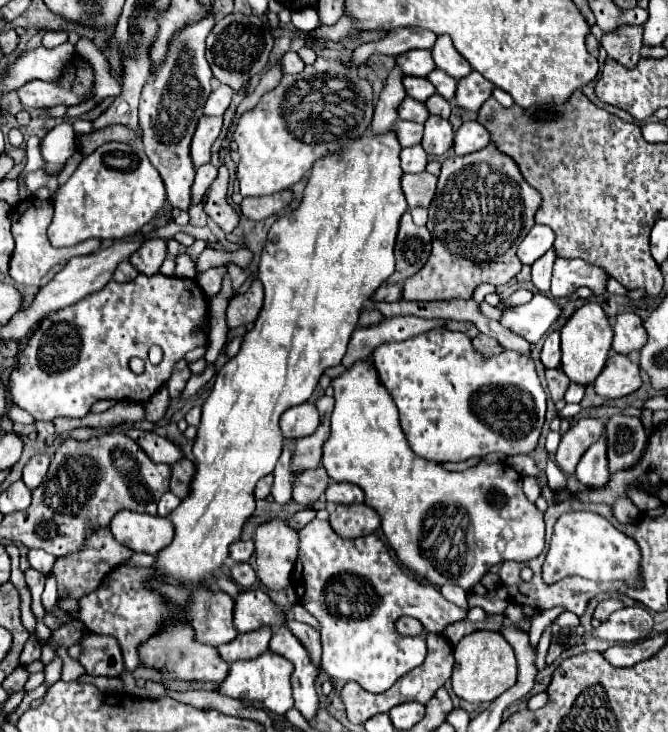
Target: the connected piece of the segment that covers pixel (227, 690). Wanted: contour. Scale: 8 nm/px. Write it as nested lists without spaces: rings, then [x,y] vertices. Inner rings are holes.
[[[265,651],[261,657],[251,659],[251,661],[235,661],[229,667],[225,681],[219,683],[217,693],[231,699],[247,701],[247,703],[261,703],[273,715],[285,715],[287,709],[293,707],[291,683],[289,683],[291,673],[293,673],[293,665],[285,657],[275,655],[273,651]]]

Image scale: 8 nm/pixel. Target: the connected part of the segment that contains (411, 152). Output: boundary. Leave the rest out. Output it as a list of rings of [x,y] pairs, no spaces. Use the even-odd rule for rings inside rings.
[[[421,145],[405,147],[401,151],[401,169],[403,169],[403,173],[421,173],[421,171],[425,171],[425,165],[427,165],[427,153],[423,151]]]

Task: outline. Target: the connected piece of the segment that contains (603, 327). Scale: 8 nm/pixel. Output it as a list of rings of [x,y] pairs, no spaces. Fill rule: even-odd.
[[[599,303],[581,305],[579,309],[575,309],[575,313],[567,319],[567,323],[561,329],[561,351],[563,351],[561,369],[575,383],[583,385],[593,383],[595,377],[605,367],[611,343],[613,343],[613,327],[603,307]]]

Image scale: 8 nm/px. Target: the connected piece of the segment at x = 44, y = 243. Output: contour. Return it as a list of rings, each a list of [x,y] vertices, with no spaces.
[[[25,199],[21,201],[13,213],[11,213],[11,233],[15,239],[15,253],[11,257],[11,277],[13,281],[21,283],[21,285],[37,285],[41,287],[41,279],[51,279],[71,257],[77,255],[91,255],[95,251],[99,251],[101,241],[99,239],[89,239],[85,243],[77,243],[73,247],[63,247],[63,249],[55,249],[49,243],[47,237],[47,227],[51,223],[51,215],[53,215],[53,205],[49,201],[37,201],[37,199]]]

